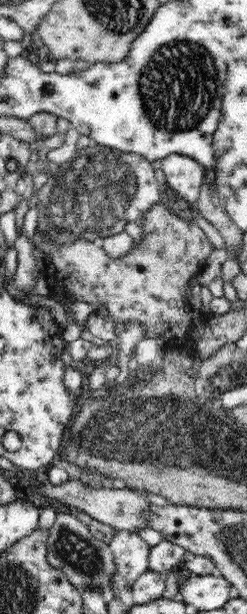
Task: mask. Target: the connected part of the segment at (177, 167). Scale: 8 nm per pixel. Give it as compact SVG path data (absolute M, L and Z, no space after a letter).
M170 154L161 159L167 187L192 204L197 201L202 183L209 174L202 164L188 156Z

